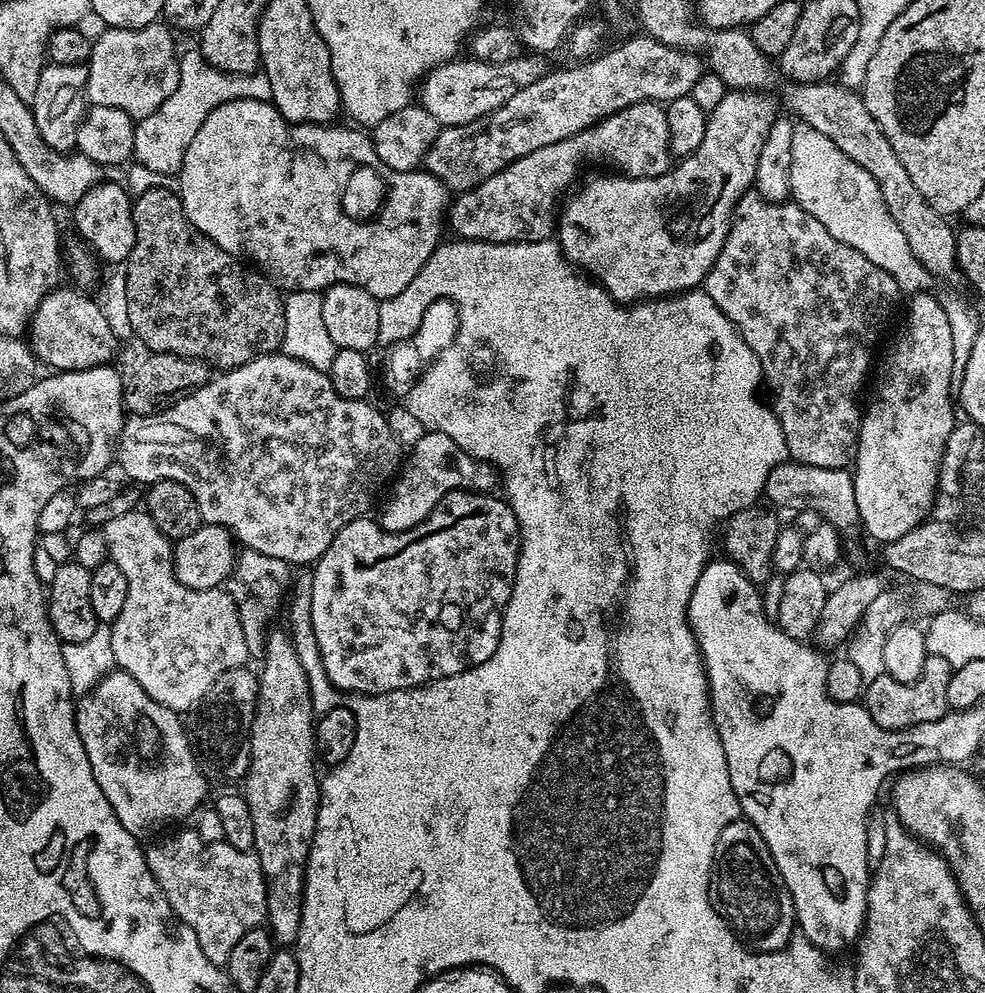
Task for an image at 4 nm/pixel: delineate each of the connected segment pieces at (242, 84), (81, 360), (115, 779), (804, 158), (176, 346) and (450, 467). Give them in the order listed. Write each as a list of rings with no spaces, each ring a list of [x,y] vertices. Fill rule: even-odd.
[[[192,48],[179,55],[178,87],[170,94],[162,106],[148,116],[143,117],[135,130],[135,159],[148,169],[160,174],[179,173],[186,150],[194,135],[205,122],[211,110],[234,100],[271,101],[270,82],[263,71],[257,70],[249,75],[234,74],[217,70],[199,49]]]
[[[57,286],[51,292],[47,292],[42,298],[42,302],[38,306],[38,310],[32,315],[30,321],[30,333],[32,332],[32,340],[30,339],[30,347],[41,365],[49,364],[49,369],[59,370],[61,372],[77,372],[78,370],[86,370],[87,368],[99,368],[107,365],[108,360],[116,352],[118,339],[113,334],[110,323],[107,322],[103,314],[101,305],[91,300],[88,294],[77,290],[75,287]]]
[[[112,670],[81,695],[76,706],[76,725],[86,758],[90,758],[94,778],[98,786],[102,786],[102,794],[106,794],[118,822],[122,822],[126,831],[141,834],[155,824],[192,816],[205,803],[204,795],[210,784],[196,764],[181,717],[154,702],[154,698],[150,698],[150,694],[130,678],[130,674]]]
[[[803,122],[797,123],[794,130],[790,182],[795,203],[822,222],[838,242],[846,242],[846,246],[870,258],[874,266],[886,270],[890,278],[898,282],[901,293],[928,294],[933,291],[932,287],[938,284],[937,277],[932,276],[918,258],[914,258],[910,242],[906,242],[902,230],[898,230],[898,222],[890,218],[890,210],[884,205],[878,182],[874,182],[858,162],[846,158],[846,154],[826,138],[826,134],[818,134]]]
[[[146,189],[140,197],[135,197],[132,213],[136,237],[122,273],[126,298],[129,300],[132,335],[148,347],[149,353],[169,352],[191,360],[202,360],[216,370],[227,370],[259,356],[275,353],[283,345],[286,318],[284,296],[276,289],[279,287],[265,273],[239,259],[230,266],[228,258],[231,253],[222,250],[222,246],[218,246],[209,236],[202,234],[194,222],[190,222],[175,191]],[[224,270],[226,274],[232,270],[232,310],[224,318],[224,336],[222,340],[194,342],[198,328],[190,322],[196,322],[196,312],[188,312],[194,308],[194,298],[198,298],[198,292],[202,292],[200,288],[208,288],[208,276],[222,274]],[[180,282],[186,282],[188,294],[180,292]]]
[[[435,430],[425,431],[424,436],[418,438],[416,444],[411,445],[409,452],[412,453],[409,456],[407,453],[406,459],[391,485],[392,493],[389,494],[380,516],[378,515],[380,527],[388,532],[405,532],[407,528],[421,524],[432,513],[434,506],[443,496],[459,491],[456,482],[460,480],[460,476],[454,466],[458,464],[458,454],[462,454],[464,451],[453,440],[446,438],[446,434]]]

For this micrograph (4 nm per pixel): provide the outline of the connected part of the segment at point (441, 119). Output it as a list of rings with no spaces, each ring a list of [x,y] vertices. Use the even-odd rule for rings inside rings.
[[[521,54],[501,64],[481,63],[475,58],[460,59],[453,59],[428,73],[418,88],[419,107],[434,114],[441,126],[474,122],[479,116],[502,107],[507,100],[514,98],[514,94],[518,94],[518,90],[530,86],[530,82],[538,82],[538,78],[546,74],[545,57],[540,54]]]

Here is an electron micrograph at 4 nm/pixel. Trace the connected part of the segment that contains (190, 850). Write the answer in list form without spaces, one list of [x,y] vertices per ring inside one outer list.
[[[189,830],[164,836],[152,845],[147,845],[144,848],[144,857],[150,874],[154,874],[162,894],[166,894],[172,911],[176,913],[176,919],[194,930],[198,946],[202,946],[202,954],[206,954],[210,962],[227,965],[230,950],[234,950],[238,938],[242,938],[246,930],[254,930],[265,923],[268,915],[268,883],[264,881],[260,859],[255,851],[243,852],[223,842],[208,843],[197,831]]]

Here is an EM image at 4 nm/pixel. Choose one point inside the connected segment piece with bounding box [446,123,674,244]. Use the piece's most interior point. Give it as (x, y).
(515, 205)

